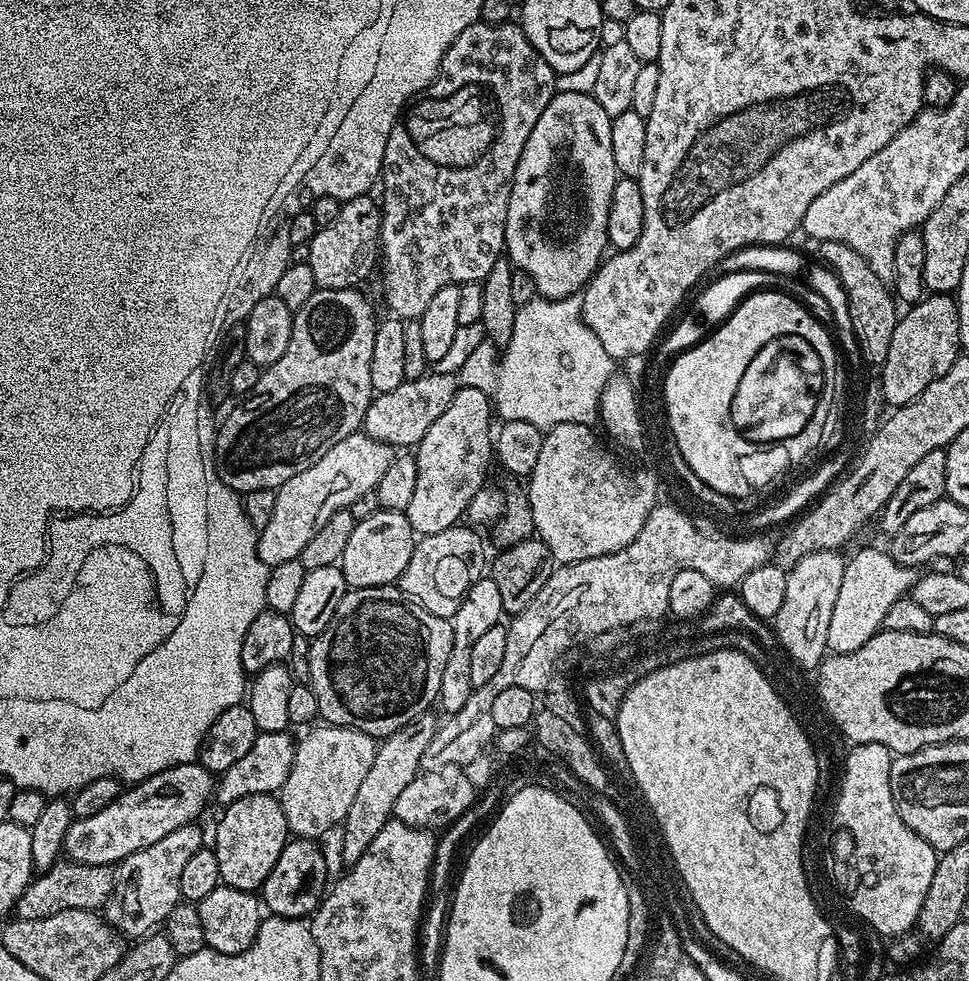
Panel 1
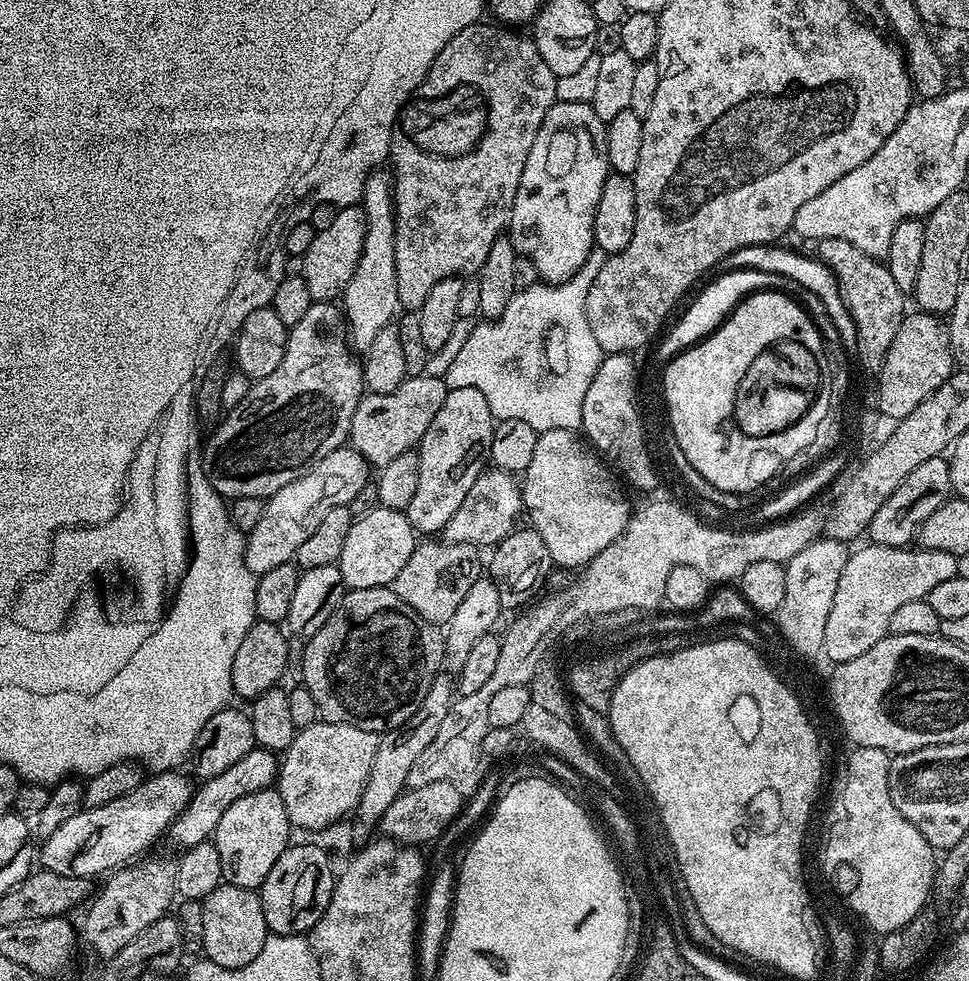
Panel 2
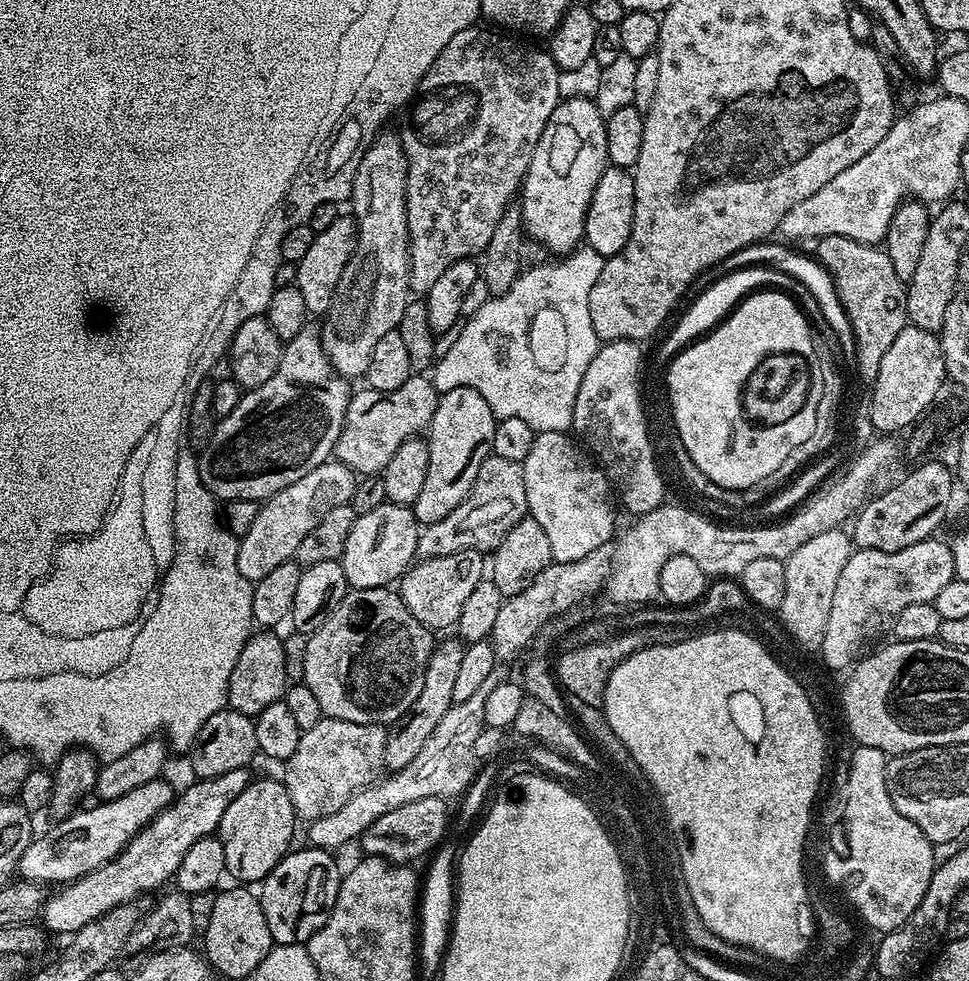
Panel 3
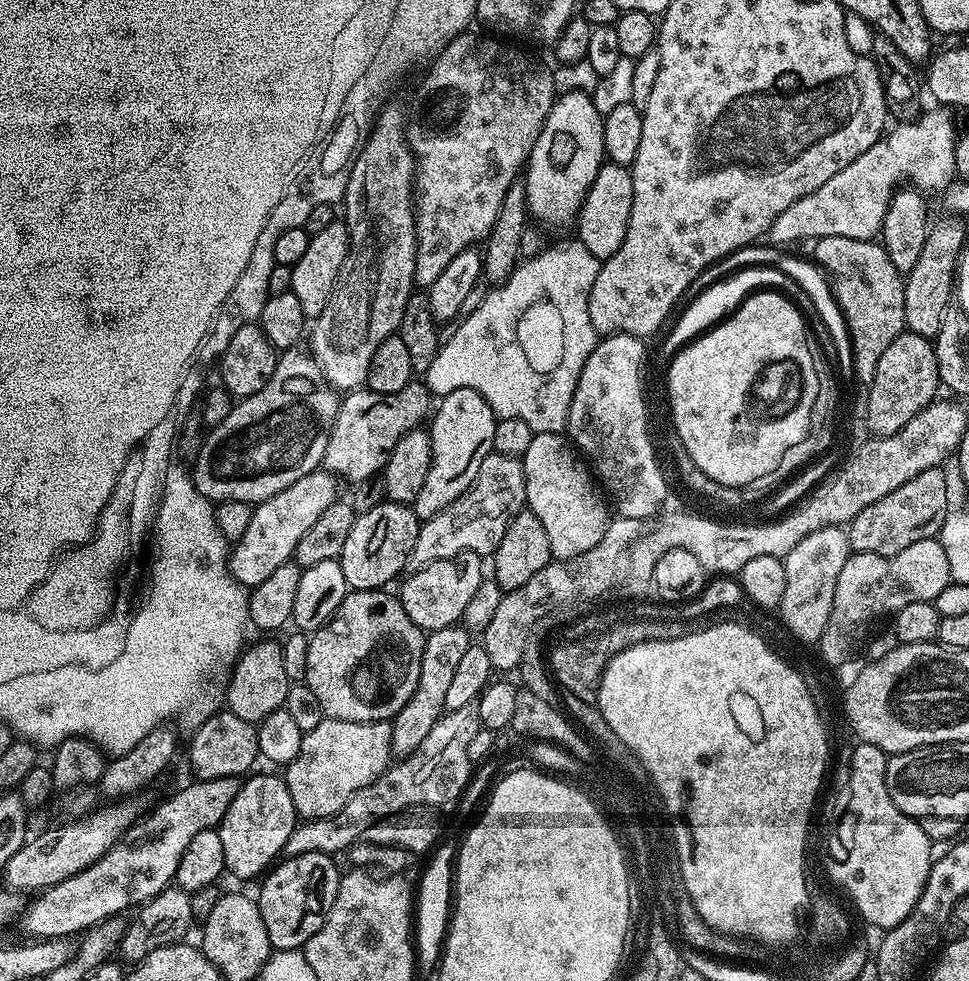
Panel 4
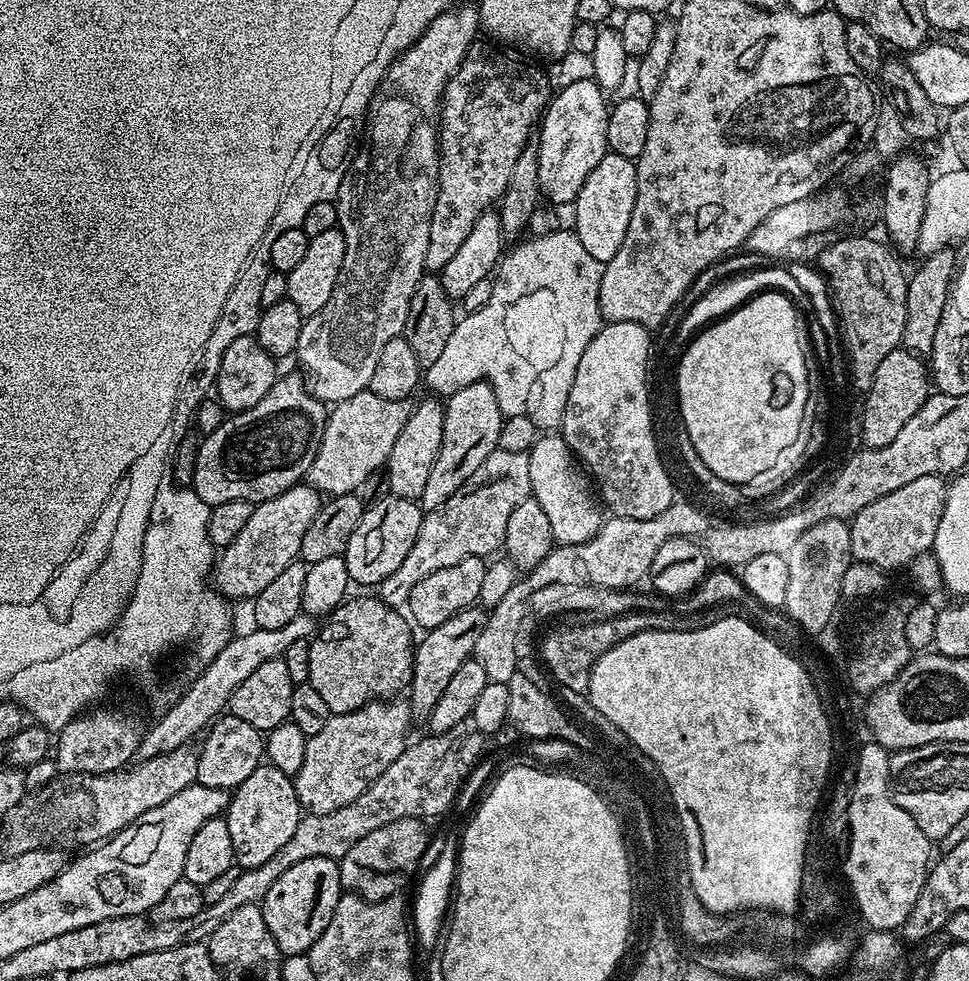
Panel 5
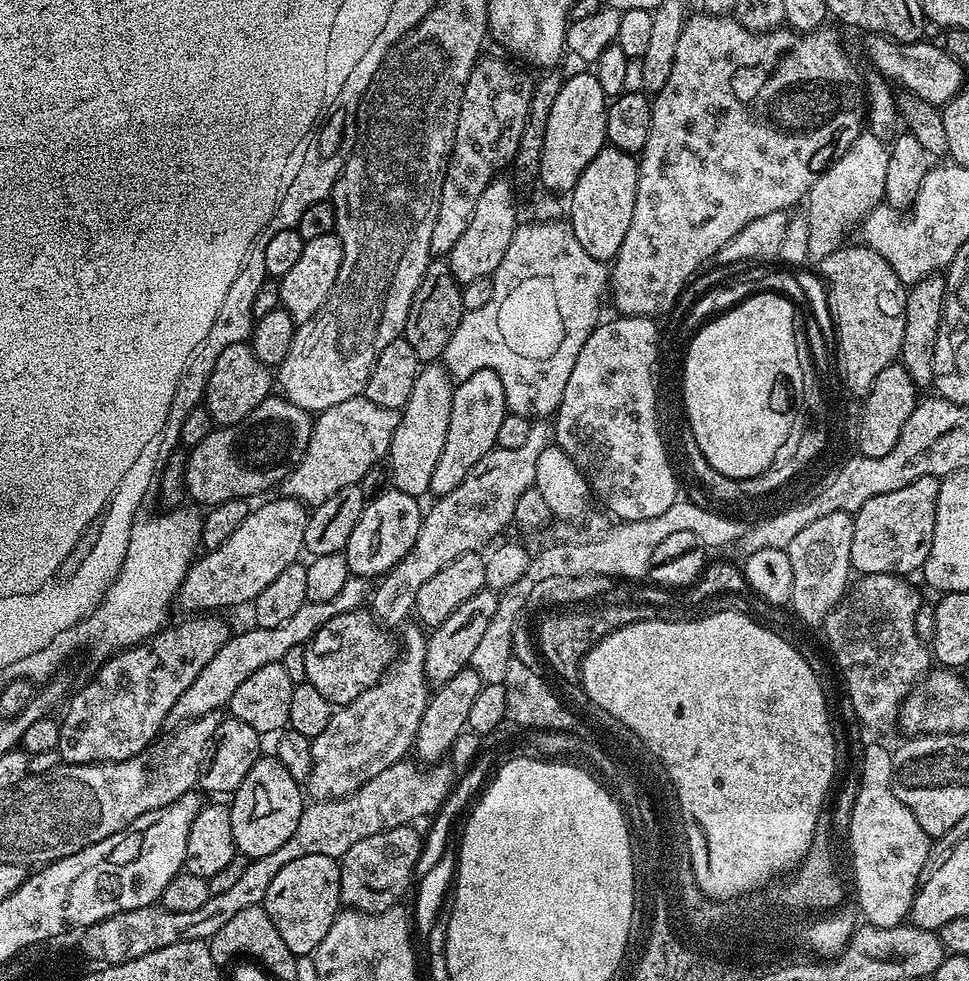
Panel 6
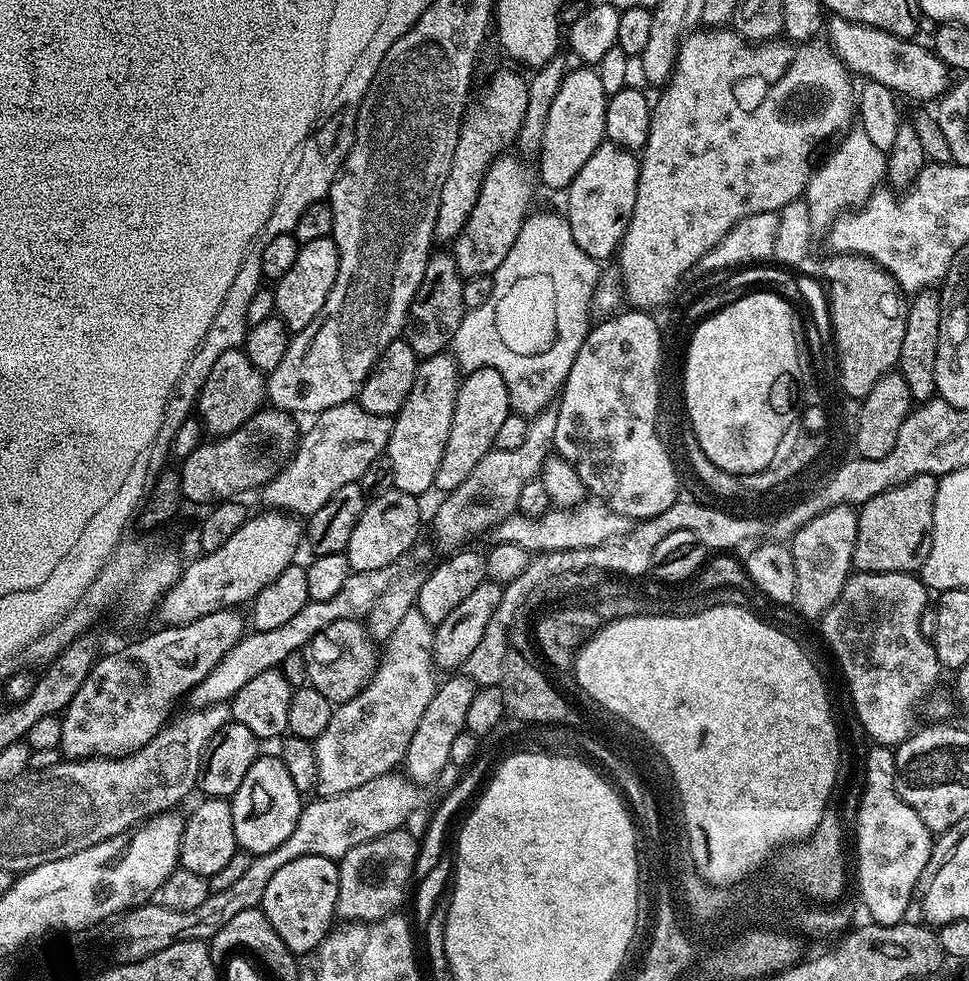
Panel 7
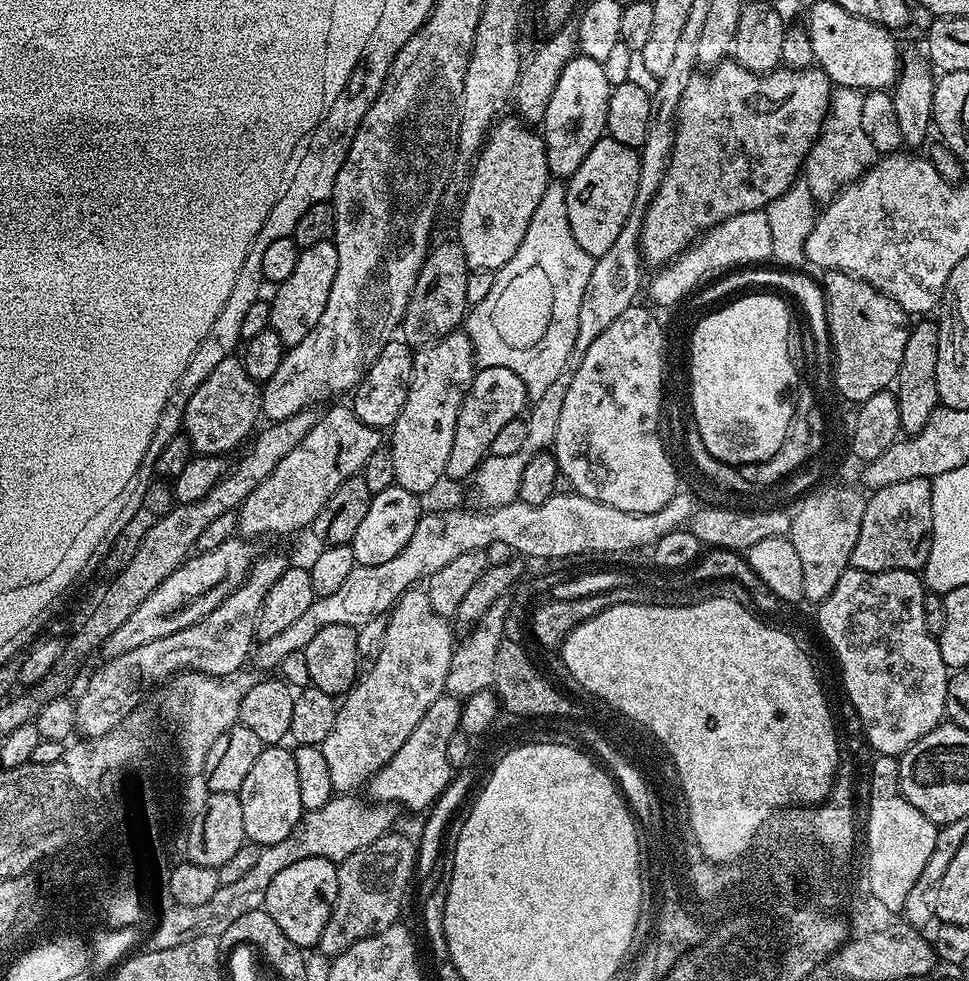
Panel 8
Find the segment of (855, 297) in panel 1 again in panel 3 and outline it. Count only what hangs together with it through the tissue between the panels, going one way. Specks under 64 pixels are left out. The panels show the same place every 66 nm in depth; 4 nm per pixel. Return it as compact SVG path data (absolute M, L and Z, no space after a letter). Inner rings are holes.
M842 234L821 236L814 256L830 274L834 290L838 290L838 298L846 310L846 318L850 318L856 347L855 371L864 379L861 381L874 381L878 378L878 366L882 366L886 350L890 350L894 338L909 327L906 281L898 278L883 247L842 238Z

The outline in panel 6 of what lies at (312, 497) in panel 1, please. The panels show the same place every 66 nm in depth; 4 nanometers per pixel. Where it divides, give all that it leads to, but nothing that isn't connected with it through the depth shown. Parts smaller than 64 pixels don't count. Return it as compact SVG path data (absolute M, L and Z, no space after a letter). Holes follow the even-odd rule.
M277 499L256 504L245 521L217 549L205 551L192 564L178 595L179 606L181 604L188 614L212 614L220 610L216 608L251 605L286 566L301 559L309 509L298 500Z

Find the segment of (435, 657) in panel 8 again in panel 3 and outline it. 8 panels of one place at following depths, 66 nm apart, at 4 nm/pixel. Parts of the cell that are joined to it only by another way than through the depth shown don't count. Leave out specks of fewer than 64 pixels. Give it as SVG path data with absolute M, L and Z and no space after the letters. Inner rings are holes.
M324 716L312 729L300 733L298 750L290 754L283 765L282 783L297 817L311 822L342 810L354 794L369 784L375 784L385 771L384 755L389 729L382 724L342 722L338 718Z

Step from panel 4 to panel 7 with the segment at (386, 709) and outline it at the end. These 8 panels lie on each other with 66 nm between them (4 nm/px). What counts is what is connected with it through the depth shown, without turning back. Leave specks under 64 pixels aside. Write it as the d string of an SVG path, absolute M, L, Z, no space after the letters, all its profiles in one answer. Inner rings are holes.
M339 620L326 630L314 634L314 638L303 648L307 672L307 683L324 694L333 705L344 704L354 698L372 679L378 663L378 652L368 636L365 625L358 620Z

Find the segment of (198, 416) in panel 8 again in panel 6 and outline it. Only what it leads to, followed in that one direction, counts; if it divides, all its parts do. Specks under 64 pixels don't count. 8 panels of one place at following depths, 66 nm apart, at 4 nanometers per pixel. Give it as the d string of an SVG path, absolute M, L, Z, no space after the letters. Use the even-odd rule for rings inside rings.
M251 343L230 345L215 353L213 372L205 386L202 404L207 408L213 425L237 424L245 420L263 400L268 399L273 388L273 373L269 365L258 362Z

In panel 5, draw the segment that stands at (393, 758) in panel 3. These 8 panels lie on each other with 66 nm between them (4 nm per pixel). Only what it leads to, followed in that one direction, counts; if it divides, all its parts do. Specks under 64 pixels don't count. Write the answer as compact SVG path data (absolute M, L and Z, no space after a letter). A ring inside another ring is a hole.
M473 606L454 614L454 618L442 622L442 626L434 626L419 637L412 657L412 683L406 692L412 705L412 718L416 722L427 721L428 715L434 710L438 698L446 691L450 677L472 656L478 634L482 634L482 626L486 626L488 612L483 607Z

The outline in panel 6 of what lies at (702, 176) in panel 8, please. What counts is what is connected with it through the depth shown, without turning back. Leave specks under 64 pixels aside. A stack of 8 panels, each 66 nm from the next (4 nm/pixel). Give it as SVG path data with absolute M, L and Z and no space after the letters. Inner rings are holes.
M728 14L699 15L689 15L685 19L682 38L678 38L678 51L674 54L674 70L670 70L666 86L662 86L662 90L655 93L652 100L650 138L646 138L646 146L638 156L640 173L638 194L634 198L634 218L630 218L630 230L626 230L626 238L622 238L622 246L610 268L610 296L612 292L612 304L621 316L660 318L663 312L670 311L672 307L675 309L681 292L709 263L707 260L711 256L712 259L719 257L722 246L726 246L726 242L730 242L730 238L734 238L734 234L738 234L742 226L750 226L754 218L763 218L765 214L775 212L788 212L799 200L801 203L814 186L816 177L831 164L837 154L847 151L866 124L866 100L858 83L858 72L856 76L839 38L831 32L831 27L802 33L791 30L751 32Z

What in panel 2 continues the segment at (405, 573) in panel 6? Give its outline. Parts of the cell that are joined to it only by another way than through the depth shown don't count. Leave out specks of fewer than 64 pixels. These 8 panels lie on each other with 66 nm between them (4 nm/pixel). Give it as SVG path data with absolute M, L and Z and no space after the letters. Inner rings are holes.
M488 468L481 474L462 506L447 523L443 537L447 543L474 544L479 548L490 548L505 539L516 526L518 514L523 511L523 489L513 473Z

